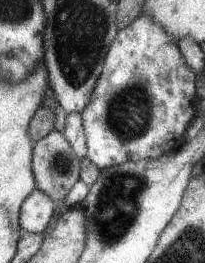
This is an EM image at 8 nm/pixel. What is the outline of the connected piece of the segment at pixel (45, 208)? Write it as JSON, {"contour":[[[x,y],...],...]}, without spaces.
{"contour":[[[35,188],[22,203],[22,211],[19,214],[22,228],[30,234],[44,233],[49,217],[57,211],[55,204],[45,193]]]}

